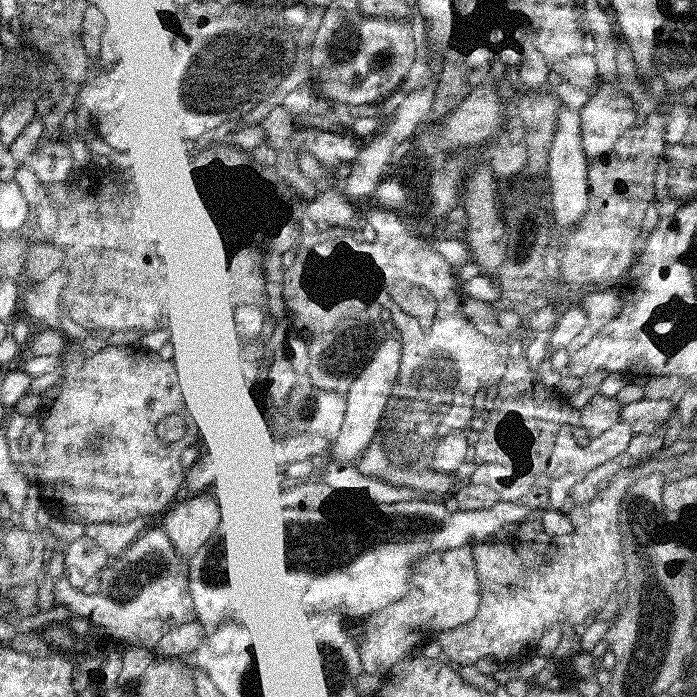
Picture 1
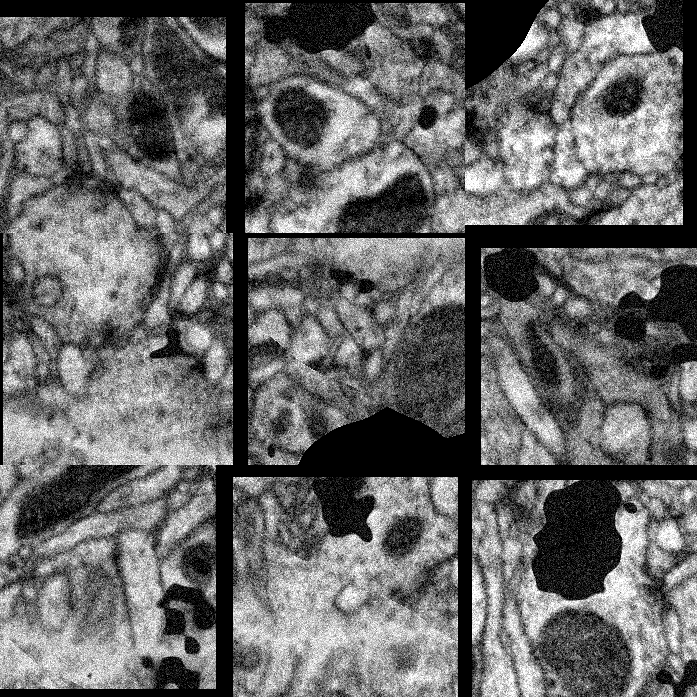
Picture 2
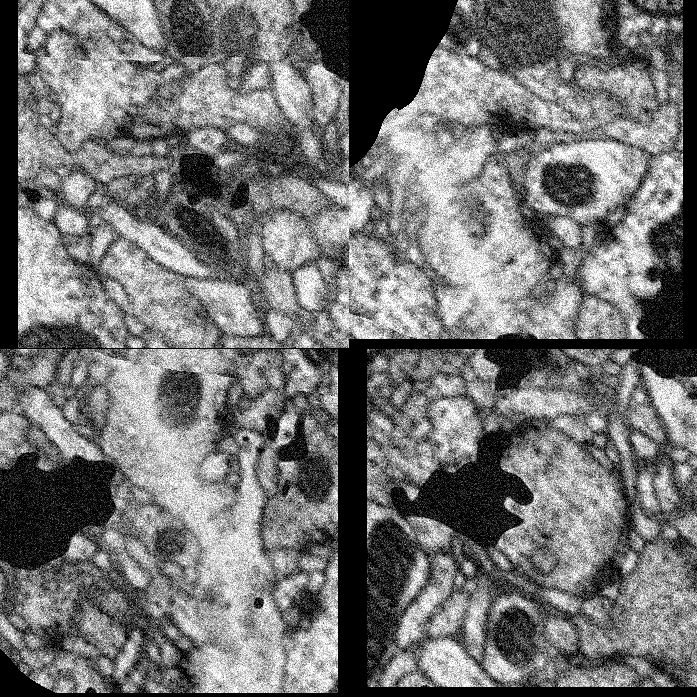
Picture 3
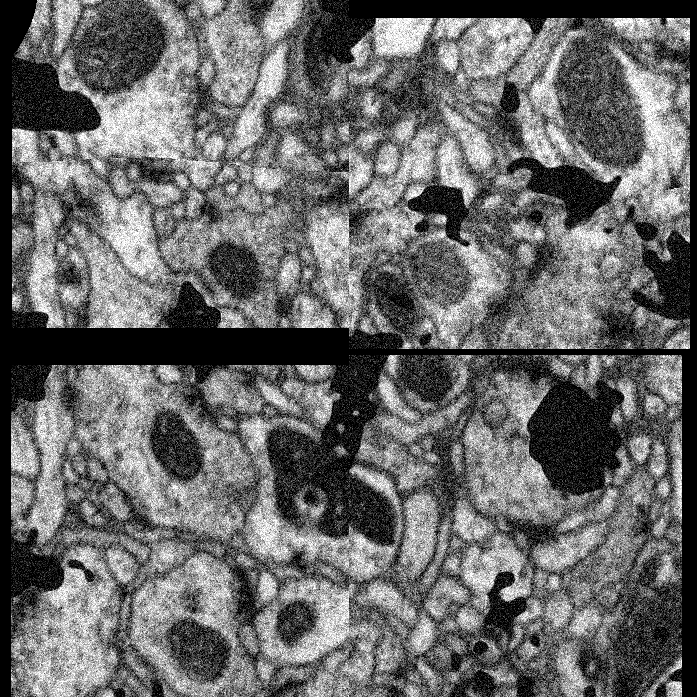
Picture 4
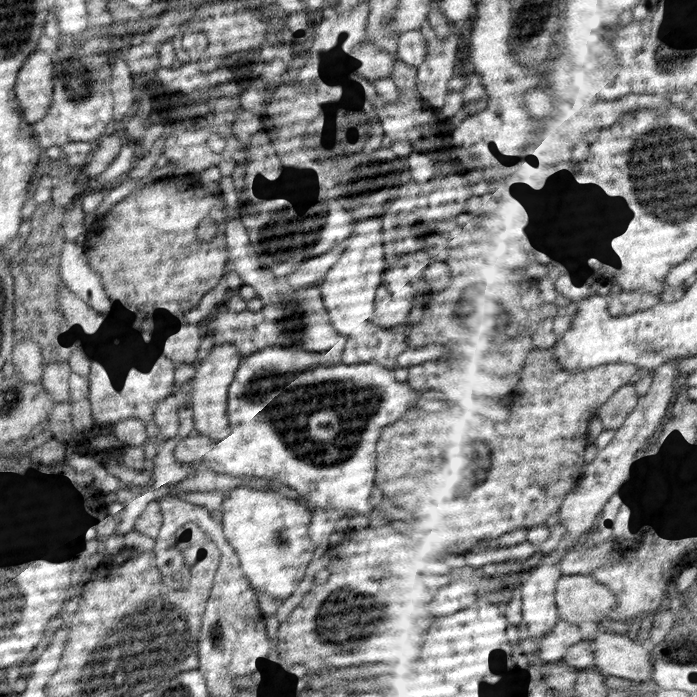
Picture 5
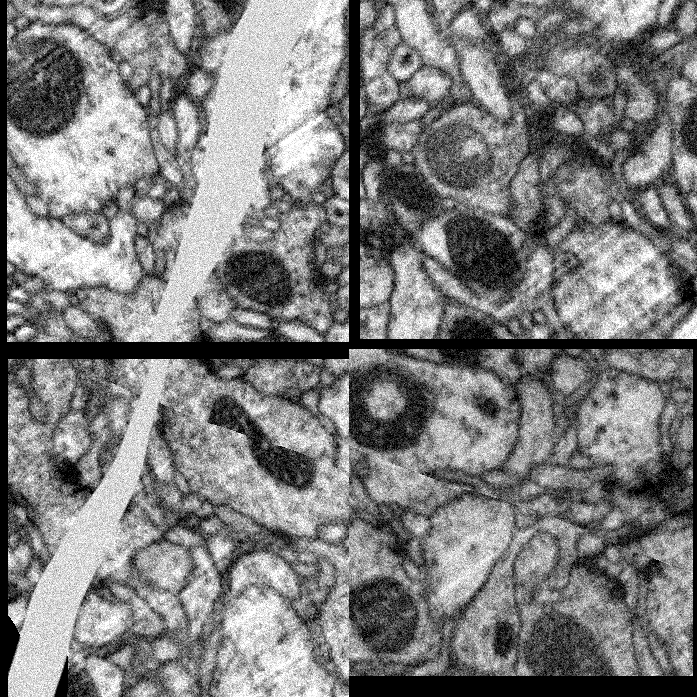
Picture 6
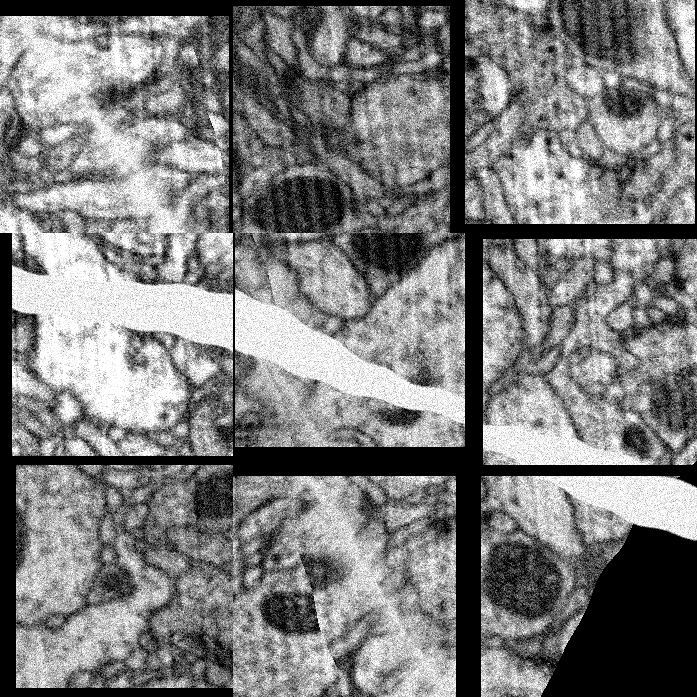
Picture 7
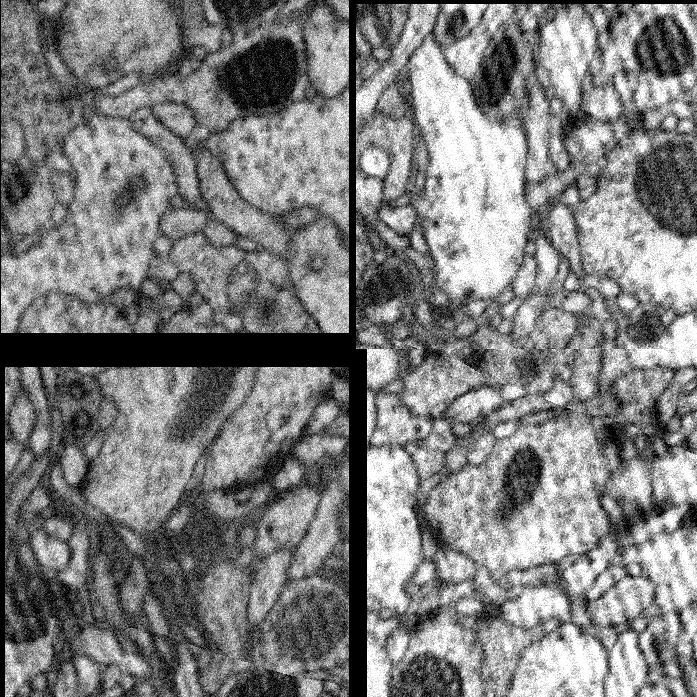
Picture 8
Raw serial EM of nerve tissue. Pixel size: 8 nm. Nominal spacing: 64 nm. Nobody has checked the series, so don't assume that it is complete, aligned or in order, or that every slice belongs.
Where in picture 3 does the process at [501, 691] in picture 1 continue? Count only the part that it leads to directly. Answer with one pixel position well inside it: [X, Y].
[456, 303]

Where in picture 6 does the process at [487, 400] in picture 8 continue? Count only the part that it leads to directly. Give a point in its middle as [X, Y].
[295, 332]

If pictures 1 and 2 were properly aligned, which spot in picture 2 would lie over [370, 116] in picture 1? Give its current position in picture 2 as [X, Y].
[257, 370]

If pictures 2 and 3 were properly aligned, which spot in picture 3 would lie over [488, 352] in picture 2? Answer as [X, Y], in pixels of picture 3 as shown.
[130, 238]

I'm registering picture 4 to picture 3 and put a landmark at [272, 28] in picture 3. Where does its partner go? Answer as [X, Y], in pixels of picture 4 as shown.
[468, 256]

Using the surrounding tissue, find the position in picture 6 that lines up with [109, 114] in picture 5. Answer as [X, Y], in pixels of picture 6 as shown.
[675, 161]

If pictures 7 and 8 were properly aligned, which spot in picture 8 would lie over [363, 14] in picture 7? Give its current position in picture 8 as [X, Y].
[50, 657]

